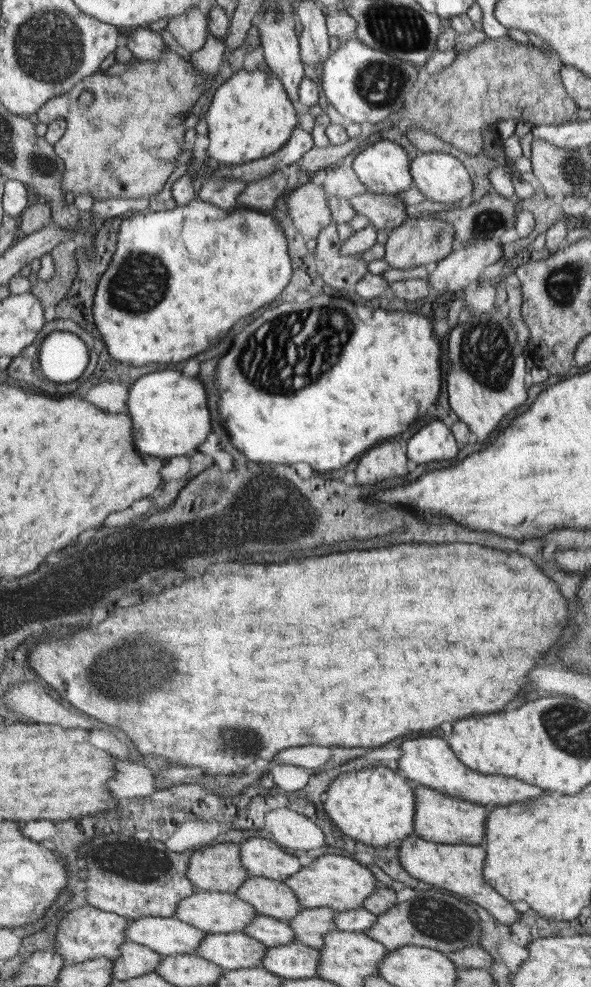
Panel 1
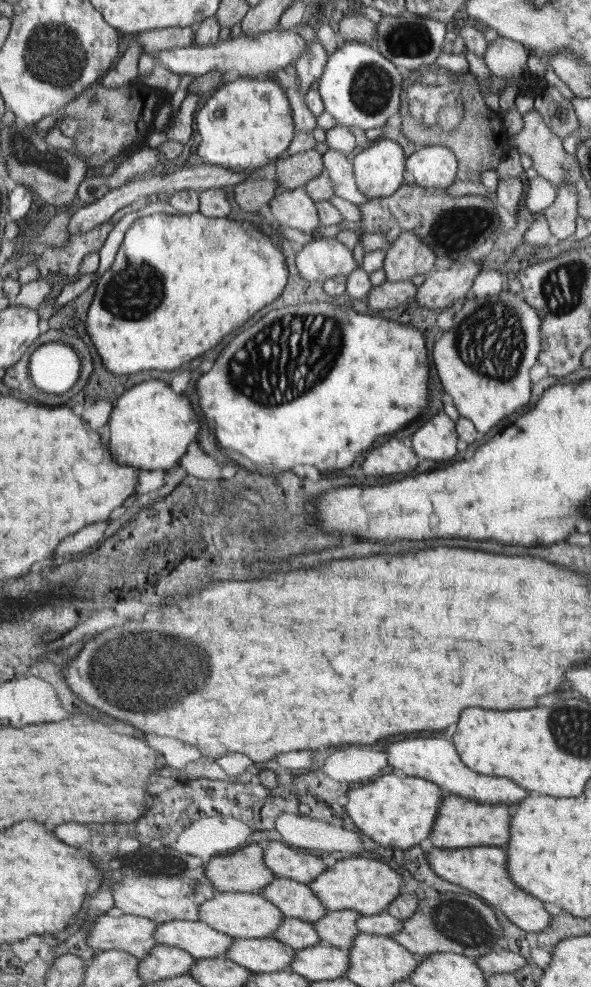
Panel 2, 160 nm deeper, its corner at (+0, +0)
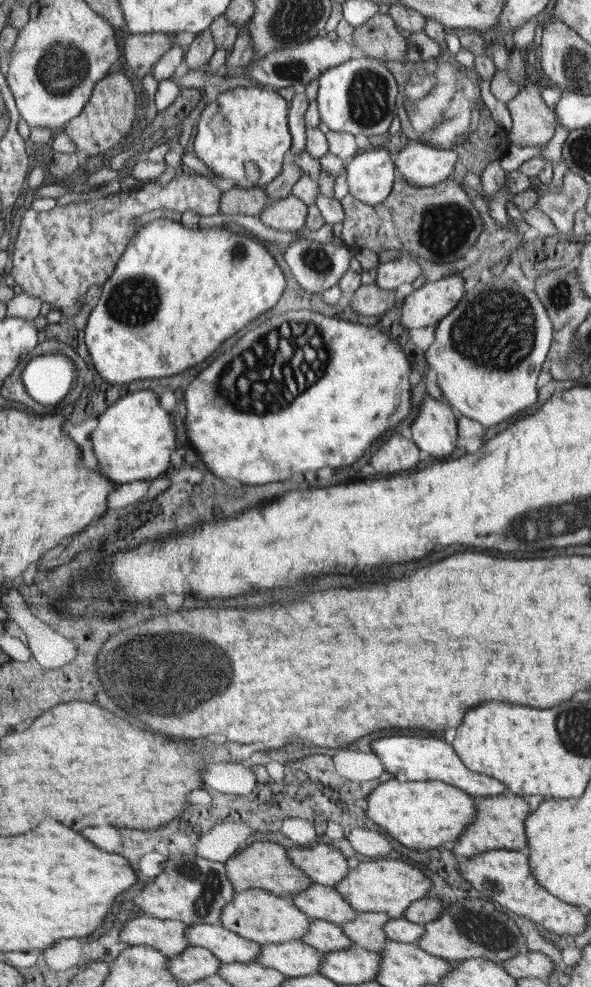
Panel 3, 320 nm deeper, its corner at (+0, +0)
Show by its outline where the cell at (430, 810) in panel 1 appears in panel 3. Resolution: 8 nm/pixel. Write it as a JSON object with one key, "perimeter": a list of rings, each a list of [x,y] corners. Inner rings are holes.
{"perimeter":[[[506,792],[484,800],[477,799],[477,818],[460,835],[452,852],[459,859],[466,859],[491,850],[526,851],[528,837],[525,822],[529,816],[530,806],[522,795]]]}

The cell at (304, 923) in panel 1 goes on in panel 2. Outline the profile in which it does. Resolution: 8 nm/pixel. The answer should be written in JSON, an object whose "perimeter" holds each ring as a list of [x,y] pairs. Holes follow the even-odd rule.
{"perimeter":[[[355,910],[329,911],[324,918],[313,923],[321,936],[320,944],[334,946],[342,950],[352,949],[354,939],[359,935],[358,917]]]}

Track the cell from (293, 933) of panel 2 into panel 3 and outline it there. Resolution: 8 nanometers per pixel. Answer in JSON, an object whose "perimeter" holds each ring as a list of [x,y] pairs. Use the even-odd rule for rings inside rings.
{"perimeter":[[[320,919],[311,920],[309,931],[301,940],[324,954],[353,946],[353,940],[340,925]]]}

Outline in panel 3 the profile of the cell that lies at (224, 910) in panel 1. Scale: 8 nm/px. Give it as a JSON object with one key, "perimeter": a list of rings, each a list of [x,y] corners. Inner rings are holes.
{"perimeter":[[[249,889],[235,893],[223,908],[220,924],[257,944],[268,945],[301,940],[309,931],[311,920],[313,918],[302,912],[291,898],[276,896],[262,889]]]}

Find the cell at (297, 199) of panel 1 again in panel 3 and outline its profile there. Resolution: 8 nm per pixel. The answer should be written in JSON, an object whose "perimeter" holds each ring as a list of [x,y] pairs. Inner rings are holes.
{"perimeter":[[[294,195],[270,202],[261,212],[262,224],[274,228],[293,232],[305,225],[308,216],[308,205]]]}

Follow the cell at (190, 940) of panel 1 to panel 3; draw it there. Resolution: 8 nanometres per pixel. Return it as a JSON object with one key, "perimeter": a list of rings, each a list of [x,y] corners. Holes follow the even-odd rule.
{"perimeter":[[[192,924],[187,930],[188,944],[210,949],[222,963],[252,963],[262,945],[224,928],[221,924]]]}

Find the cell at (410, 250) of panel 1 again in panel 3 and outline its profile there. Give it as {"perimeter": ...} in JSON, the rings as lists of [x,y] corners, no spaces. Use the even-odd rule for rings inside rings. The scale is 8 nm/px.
{"perimeter":[[[402,252],[402,256],[378,266],[380,278],[375,283],[384,290],[396,289],[400,284],[410,282],[418,284],[421,281],[422,268],[411,253]]]}

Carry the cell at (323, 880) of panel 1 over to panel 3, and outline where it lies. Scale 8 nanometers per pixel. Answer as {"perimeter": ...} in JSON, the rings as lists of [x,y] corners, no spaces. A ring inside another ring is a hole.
{"perimeter":[[[376,859],[361,862],[349,870],[349,875],[334,888],[359,912],[388,913],[392,919],[403,917],[415,900],[429,896],[432,880],[420,869],[407,863],[407,859]]]}

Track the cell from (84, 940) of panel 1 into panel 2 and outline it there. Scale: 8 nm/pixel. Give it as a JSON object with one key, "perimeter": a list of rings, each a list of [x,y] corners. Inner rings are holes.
{"perimeter":[[[100,915],[92,925],[86,944],[94,952],[120,949],[134,958],[144,959],[158,945],[155,937],[157,926],[158,922],[143,916]]]}

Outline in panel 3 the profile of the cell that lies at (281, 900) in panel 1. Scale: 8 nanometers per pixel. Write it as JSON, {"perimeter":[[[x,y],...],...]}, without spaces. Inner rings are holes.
{"perimeter":[[[313,883],[306,890],[295,894],[292,902],[309,917],[336,923],[350,922],[358,911],[334,888]]]}

